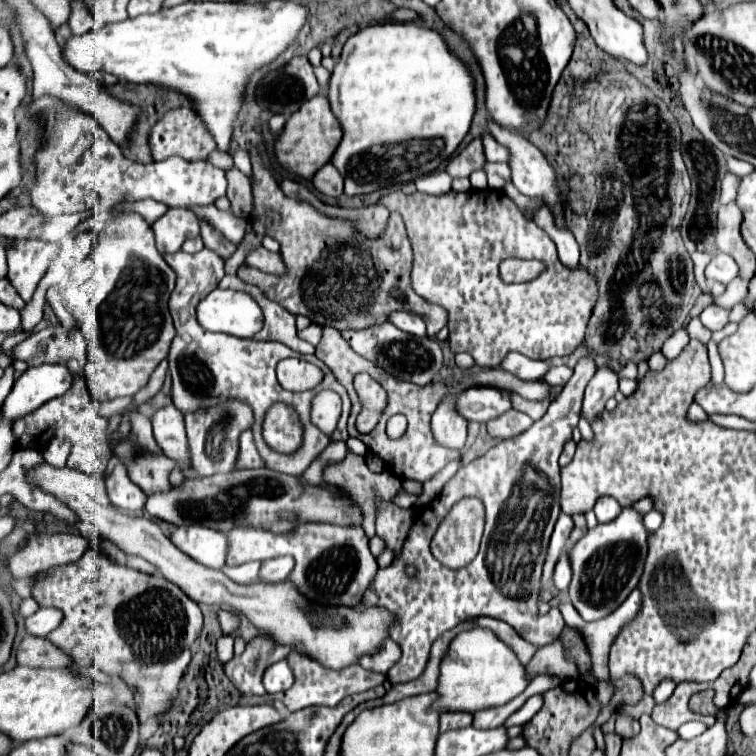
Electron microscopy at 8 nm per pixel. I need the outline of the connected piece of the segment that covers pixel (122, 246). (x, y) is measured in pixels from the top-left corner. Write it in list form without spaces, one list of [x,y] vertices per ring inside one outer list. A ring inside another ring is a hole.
[[[138,213],[112,215],[102,235],[94,241],[90,257],[84,259],[80,275],[72,279],[74,281],[70,283],[70,291],[64,289],[64,303],[74,319],[76,329],[92,347],[92,359],[88,359],[88,363],[94,365],[88,365],[88,369],[94,371],[88,371],[88,377],[92,379],[86,379],[92,401],[100,403],[114,397],[136,395],[146,385],[158,363],[168,355],[170,343],[176,335],[166,299],[166,293],[174,291],[176,275],[164,257],[156,251],[150,225]]]

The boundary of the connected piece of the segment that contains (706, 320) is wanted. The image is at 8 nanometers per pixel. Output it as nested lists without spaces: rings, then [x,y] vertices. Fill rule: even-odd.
[[[710,305],[710,307],[706,307],[702,311],[700,319],[710,331],[718,331],[728,323],[728,315],[730,315],[730,309],[724,309],[724,307],[718,307],[718,305]]]

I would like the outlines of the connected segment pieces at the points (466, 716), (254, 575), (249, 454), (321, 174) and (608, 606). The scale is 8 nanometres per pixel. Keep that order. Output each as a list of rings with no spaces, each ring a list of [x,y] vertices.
[[[444,711],[440,715],[440,731],[460,729],[472,725],[472,713],[468,711]]]
[[[254,561],[254,563],[244,563],[244,565],[238,565],[238,567],[230,567],[226,565],[222,569],[224,575],[228,575],[232,581],[238,581],[238,583],[252,583],[258,579],[258,569],[260,569],[260,563]]]
[[[246,429],[240,435],[240,453],[236,459],[236,469],[258,469],[264,467],[264,461],[260,459],[254,443],[252,443],[252,431]]]
[[[326,163],[314,177],[312,177],[314,187],[330,197],[340,197],[342,195],[342,187],[344,187],[344,179],[338,173],[338,169],[332,163]]]
[[[634,507],[622,509],[622,513],[604,525],[588,531],[570,551],[572,555],[572,583],[570,601],[584,621],[598,621],[616,611],[630,591],[638,585],[644,561],[648,555],[648,529],[642,523],[644,513]]]

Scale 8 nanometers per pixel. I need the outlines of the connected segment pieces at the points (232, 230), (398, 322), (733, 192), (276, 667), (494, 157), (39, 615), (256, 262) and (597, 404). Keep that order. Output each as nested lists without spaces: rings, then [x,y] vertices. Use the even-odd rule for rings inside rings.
[[[214,204],[204,205],[204,207],[190,207],[190,211],[196,213],[196,217],[200,221],[210,223],[214,229],[218,229],[226,239],[230,239],[232,243],[240,243],[244,233],[246,233],[246,221],[244,219],[232,215],[230,211],[218,211]]]
[[[394,311],[388,319],[390,323],[394,323],[398,329],[418,335],[418,337],[426,337],[426,323],[422,321],[422,317],[414,315],[414,313],[406,313],[406,311]]]
[[[732,173],[725,175],[721,183],[720,200],[722,205],[726,205],[726,203],[730,203],[730,201],[736,199],[739,183],[740,177],[736,177],[736,175],[732,175]]]
[[[286,659],[274,663],[272,667],[268,667],[268,671],[264,673],[264,687],[270,695],[282,693],[286,689],[290,689],[294,685],[294,673],[292,667],[288,665]]]
[[[484,135],[484,155],[490,163],[502,163],[502,161],[508,161],[508,149],[502,147],[500,143],[494,141],[492,135]]]
[[[40,607],[34,615],[30,615],[26,619],[26,633],[28,635],[36,635],[36,637],[46,637],[50,631],[54,631],[62,621],[60,611],[56,609],[48,609],[48,607]]]
[[[258,247],[258,249],[252,249],[248,255],[246,255],[246,265],[250,267],[256,267],[260,271],[268,271],[268,273],[280,273],[280,271],[286,271],[284,269],[284,263],[280,259],[280,253],[272,253],[264,247]]]
[[[602,367],[596,371],[596,375],[590,379],[584,395],[582,405],[582,417],[592,425],[596,423],[606,407],[606,401],[612,399],[618,391],[618,377],[614,371]]]

